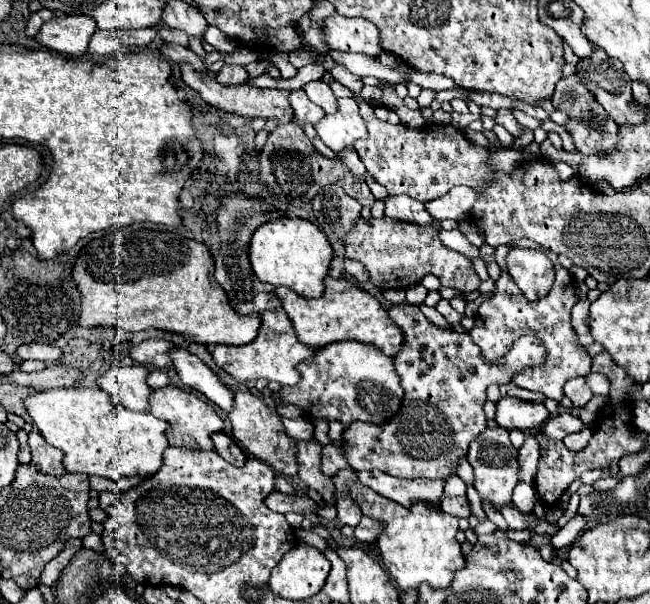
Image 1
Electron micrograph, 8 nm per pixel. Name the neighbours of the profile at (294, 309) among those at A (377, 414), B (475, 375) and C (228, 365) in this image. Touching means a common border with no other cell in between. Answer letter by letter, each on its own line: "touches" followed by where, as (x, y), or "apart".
A: touches (360, 342)
B: touches (399, 327)
C: touches (295, 330)

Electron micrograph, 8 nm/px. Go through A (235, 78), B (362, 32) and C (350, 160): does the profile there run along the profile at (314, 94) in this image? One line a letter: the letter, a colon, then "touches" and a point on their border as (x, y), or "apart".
A: apart
B: apart
C: apart

